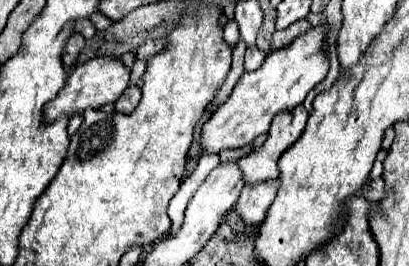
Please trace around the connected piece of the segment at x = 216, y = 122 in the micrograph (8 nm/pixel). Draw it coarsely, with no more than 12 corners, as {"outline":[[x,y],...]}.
{"outline":[[327,28],[245,72],[195,156],[251,144],[327,76]]}

